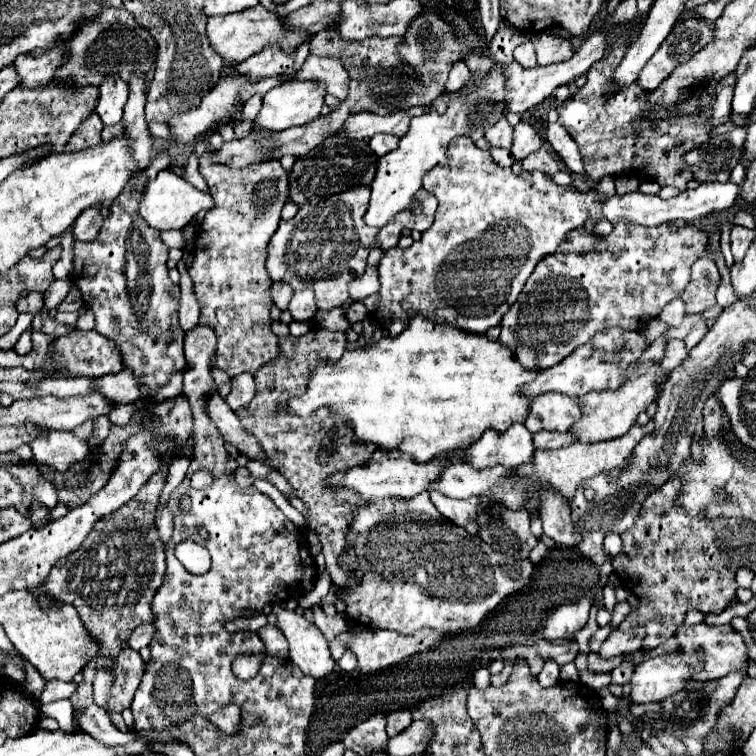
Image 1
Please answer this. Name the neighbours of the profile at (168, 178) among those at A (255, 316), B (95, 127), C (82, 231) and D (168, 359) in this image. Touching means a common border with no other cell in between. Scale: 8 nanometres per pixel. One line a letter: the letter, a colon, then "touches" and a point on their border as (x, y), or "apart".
A: touches (213, 201)
B: apart
C: apart
D: touches (141, 215)

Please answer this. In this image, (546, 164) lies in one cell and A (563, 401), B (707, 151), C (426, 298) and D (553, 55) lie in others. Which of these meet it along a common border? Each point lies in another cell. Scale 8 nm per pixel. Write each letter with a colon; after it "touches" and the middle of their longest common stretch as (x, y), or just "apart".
A: apart
B: apart
C: touches (535, 170)
D: apart

